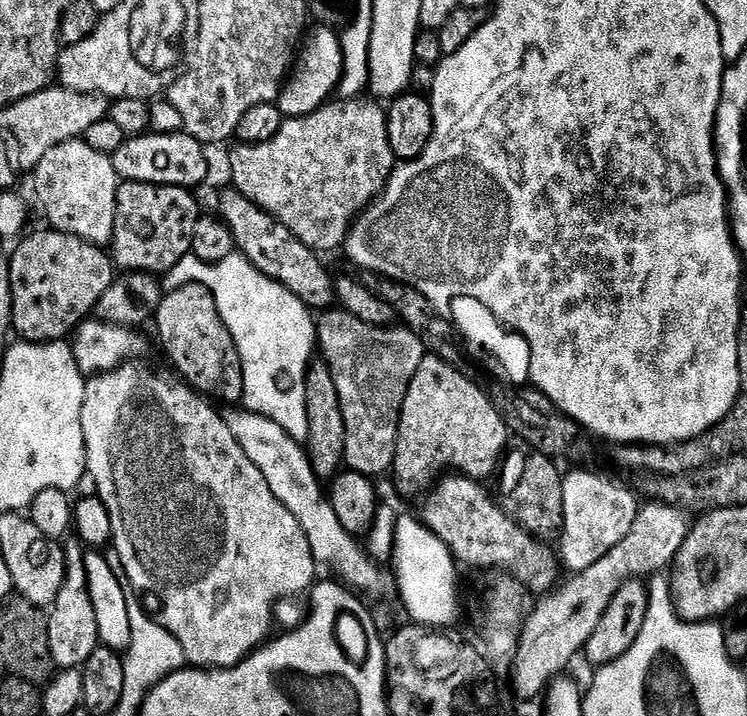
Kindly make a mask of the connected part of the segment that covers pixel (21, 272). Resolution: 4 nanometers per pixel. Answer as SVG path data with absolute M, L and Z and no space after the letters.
M47 231L25 235L19 241L21 244L11 249L8 261L12 291L11 331L32 344L49 344L52 340L71 337L95 313L98 298L106 294L114 278L111 255L101 245L91 244L68 232Z

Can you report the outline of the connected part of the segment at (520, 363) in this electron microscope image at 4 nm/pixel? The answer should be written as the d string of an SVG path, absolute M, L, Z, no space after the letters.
M459 295L447 301L447 317L452 322L457 339L461 344L463 353L467 359L471 358L478 364L484 366L494 375L504 379L501 380L509 387L523 387L529 383L529 344L522 336L509 335L510 338L501 336L501 327L490 322L490 308L483 305L478 298Z

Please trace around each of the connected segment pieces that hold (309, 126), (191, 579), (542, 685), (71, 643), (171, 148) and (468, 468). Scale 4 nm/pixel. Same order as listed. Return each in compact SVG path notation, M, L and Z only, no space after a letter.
M336 98L327 104L323 104L316 112L311 112L305 116L293 116L285 119L284 125L270 138L261 144L240 144L231 149L233 160L234 188L243 194L252 204L257 204L263 212L269 212L286 230L290 230L301 240L307 248L311 248L317 254L332 252L343 245L345 237L348 236L348 229L352 227L352 221L356 219L358 213L367 208L377 196L383 193L388 184L388 177L392 175L392 169L396 167L398 161L396 155L392 153L390 138L388 137L388 114L387 111L375 99L372 98Z
M140 362L119 364L109 372L91 377L85 383L82 434L86 442L86 472L90 480L92 476L93 482L96 483L95 495L99 496L106 510L110 510L112 544L114 554L120 559L123 575L129 581L156 580L152 584L152 592L164 607L160 616L158 615L159 623L163 624L170 634L174 634L174 638L178 638L185 661L200 670L233 668L269 639L268 631L272 628L272 604L286 599L287 596L296 596L299 592L307 593L317 579L315 576L318 565L312 557L306 534L302 534L302 526L298 526L294 514L290 514L290 510L286 510L286 506L282 506L282 502L278 502L278 498L270 494L270 486L262 470L258 470L258 466L254 466L254 462L246 458L246 450L242 450L234 434L230 434L230 426L226 426L224 416L216 413L211 408L213 405L195 388L188 387L179 379L171 380L168 376L159 376L158 373L151 372L146 365L136 363Z
M645 503L614 550L598 558L594 566L586 566L586 570L569 575L565 584L563 581L555 590L541 595L536 609L527 613L514 653L517 698L532 700L539 692L541 695L553 679L563 673L560 671L575 656L583 653L590 634L594 634L602 614L606 614L606 606L610 606L610 598L614 598L628 580L663 573L671 565L689 531L690 520L685 513L665 504Z
M75 538L69 539L67 543L63 545L65 574L62 590L58 590L58 598L54 598L47 613L50 658L53 665L60 670L83 668L86 658L90 658L90 654L94 654L94 650L101 647L98 614L94 614L94 602L90 602L90 586L86 582L86 549Z
M187 132L174 134L145 134L125 139L124 145L112 153L112 165L121 181L146 182L147 184L169 184L179 188L195 189L207 178L204 145Z
M431 354L425 355L424 360L418 362L418 370L414 370L414 378L410 378L410 386L402 402L396 453L390 469L391 475L396 475L396 488L402 495L419 497L431 489L441 474L451 472L466 476L469 480L484 482L492 471L495 473L501 467L502 457L509 447L508 427L492 405L491 395L487 391L483 392L464 374L461 369L450 366Z

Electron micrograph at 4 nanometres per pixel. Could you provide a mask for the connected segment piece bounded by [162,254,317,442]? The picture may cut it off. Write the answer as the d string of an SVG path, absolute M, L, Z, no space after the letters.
M189 254L162 276L164 292L191 283L205 284L212 291L218 314L234 338L244 375L243 407L262 418L270 418L270 422L276 422L290 438L307 441L304 376L317 347L317 321L313 313L298 297L290 294L286 286L262 274L239 254L227 256L217 264L207 264Z

